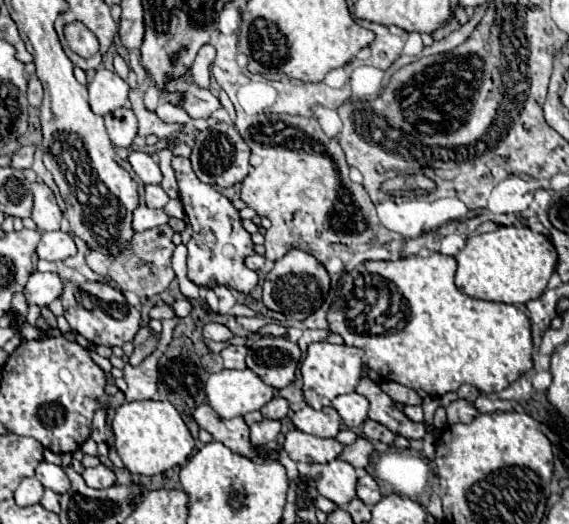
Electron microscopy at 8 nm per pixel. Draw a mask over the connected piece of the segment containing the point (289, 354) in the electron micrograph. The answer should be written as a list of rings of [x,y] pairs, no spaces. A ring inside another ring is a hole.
[[[261,336],[249,344],[247,368],[251,368],[265,384],[281,390],[293,384],[301,366],[301,350],[287,338]]]

